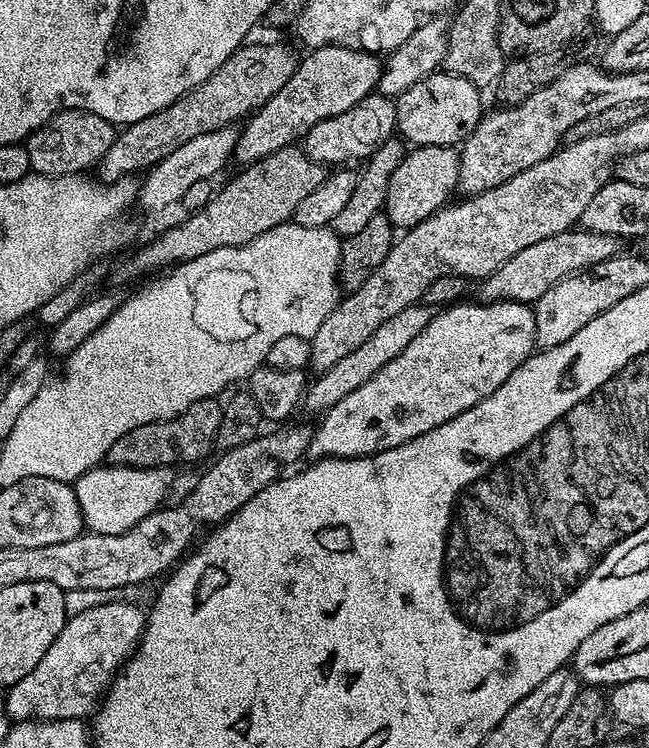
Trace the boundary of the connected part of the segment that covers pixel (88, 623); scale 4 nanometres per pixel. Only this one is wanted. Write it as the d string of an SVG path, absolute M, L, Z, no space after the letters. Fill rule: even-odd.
M105 599L103 604L90 607L82 613L73 612L62 626L62 634L54 638L50 650L42 654L42 662L34 666L26 678L7 689L8 705L6 711L13 721L21 720L84 720L95 713L103 701L108 685L116 679L129 656L136 651L144 634L146 623L145 609L124 600Z

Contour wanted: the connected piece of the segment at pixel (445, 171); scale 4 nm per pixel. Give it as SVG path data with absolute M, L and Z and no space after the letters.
M416 146L405 155L404 161L389 180L389 192L383 206L393 229L412 228L418 222L433 216L439 208L445 207L453 199L452 192L457 191L459 161L460 153L455 147Z

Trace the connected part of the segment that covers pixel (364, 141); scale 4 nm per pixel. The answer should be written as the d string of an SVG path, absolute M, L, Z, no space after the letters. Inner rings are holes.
M373 94L362 98L348 110L325 118L312 126L302 139L304 153L314 162L325 166L344 166L348 160L364 162L396 132L396 102L391 96Z

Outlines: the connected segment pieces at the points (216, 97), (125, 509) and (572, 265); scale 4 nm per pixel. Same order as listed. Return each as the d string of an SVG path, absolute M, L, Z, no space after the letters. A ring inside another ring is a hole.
M252 43L234 50L234 54L230 54L230 58L226 58L226 62L206 78L206 82L178 98L178 102L166 106L166 110L150 114L150 118L142 118L142 122L127 125L100 159L99 179L105 184L113 184L116 180L135 177L135 172L143 173L162 162L190 138L235 125L235 120L243 121L269 102L290 81L297 68L298 55L288 44Z
M97 466L74 482L76 501L84 515L84 527L89 533L122 534L142 518L154 514L165 503L172 484L172 468L114 468Z
M569 230L562 234L550 234L550 238L542 238L542 242L533 242L526 250L518 250L514 258L510 258L494 274L483 277L479 281L479 299L484 302L513 300L529 306L535 304L550 286L554 286L562 278L572 276L576 272L584 272L598 262L606 262L610 257L621 251L621 241L615 236Z

